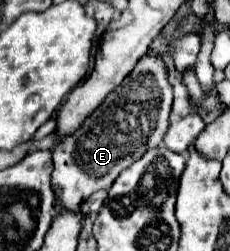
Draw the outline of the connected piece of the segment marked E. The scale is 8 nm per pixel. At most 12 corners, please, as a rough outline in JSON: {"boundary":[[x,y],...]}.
{"boundary":[[148,51],[52,149],[58,209],[78,211],[156,147],[172,85]]}

